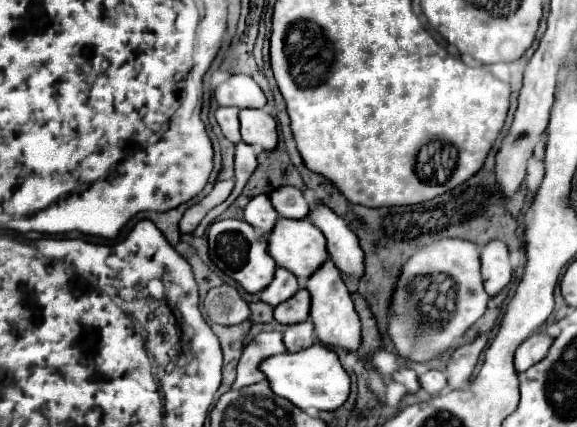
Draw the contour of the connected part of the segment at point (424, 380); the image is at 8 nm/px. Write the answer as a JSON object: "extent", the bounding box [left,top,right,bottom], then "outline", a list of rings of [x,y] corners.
{"extent":[418,369,446,393],"outline":[[[430,369],[430,371],[422,373],[418,377],[418,381],[420,381],[422,391],[426,391],[426,393],[436,393],[436,391],[442,391],[446,387],[446,377],[438,369]]]}

